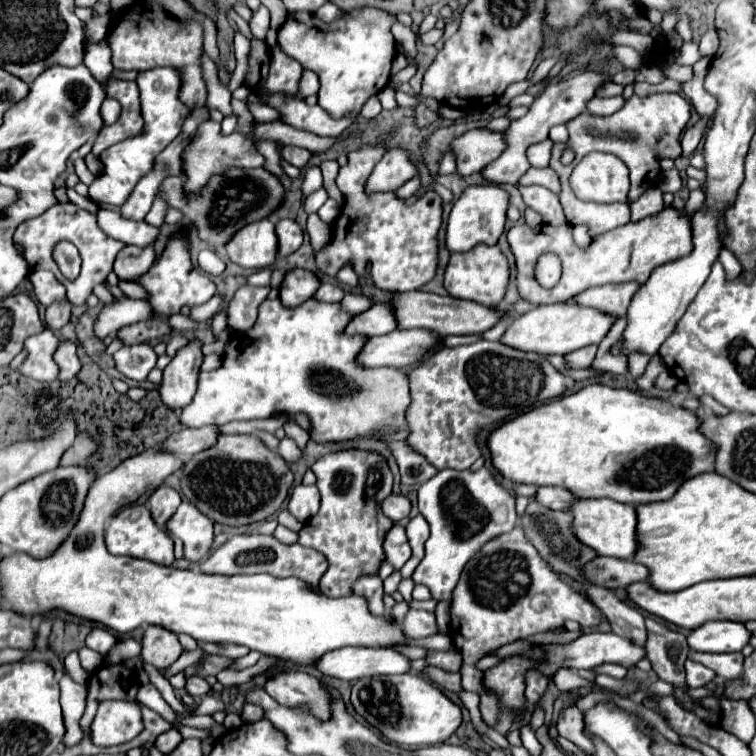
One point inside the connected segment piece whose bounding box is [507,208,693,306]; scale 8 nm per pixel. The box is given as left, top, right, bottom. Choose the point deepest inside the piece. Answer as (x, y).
(630, 252)

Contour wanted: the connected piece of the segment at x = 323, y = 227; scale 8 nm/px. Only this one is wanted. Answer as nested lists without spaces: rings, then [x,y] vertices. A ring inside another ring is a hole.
[[[317,213],[308,215],[306,230],[310,237],[312,248],[318,252],[329,242],[328,224],[323,222]]]

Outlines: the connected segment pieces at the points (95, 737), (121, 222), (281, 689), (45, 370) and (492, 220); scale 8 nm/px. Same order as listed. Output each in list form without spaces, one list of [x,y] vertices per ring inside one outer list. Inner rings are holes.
[[[107,700],[99,703],[89,736],[95,746],[115,746],[133,740],[143,732],[141,704],[129,700]]]
[[[99,210],[97,224],[107,236],[121,240],[123,244],[135,244],[135,246],[149,246],[155,242],[159,234],[155,226],[149,226],[147,222],[123,218],[119,212],[113,210]]]
[[[277,672],[265,682],[265,690],[269,692],[269,696],[277,698],[277,702],[285,706],[299,706],[307,702],[313,714],[317,714],[317,718],[329,718],[329,694],[325,694],[321,680],[307,672]]]
[[[41,332],[25,340],[27,358],[21,364],[19,372],[29,378],[53,382],[57,380],[57,364],[53,364],[53,350],[57,348],[59,338],[53,332]]]
[[[471,186],[463,192],[463,196],[453,204],[453,210],[447,220],[445,232],[445,248],[449,254],[469,252],[477,244],[497,244],[499,236],[505,230],[505,210],[509,206],[509,194],[499,186]]]

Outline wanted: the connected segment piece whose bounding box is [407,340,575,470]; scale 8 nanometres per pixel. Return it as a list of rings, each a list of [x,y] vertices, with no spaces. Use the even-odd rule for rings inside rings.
[[[479,340],[469,346],[445,346],[411,370],[413,402],[407,410],[411,426],[407,444],[437,470],[467,470],[481,456],[481,446],[475,438],[483,428],[517,418],[541,402],[561,398],[573,384],[541,354],[521,352],[503,342]]]

